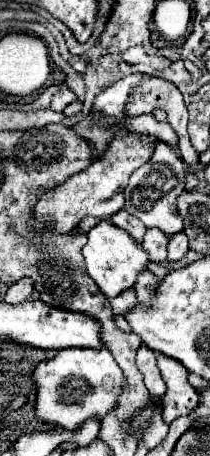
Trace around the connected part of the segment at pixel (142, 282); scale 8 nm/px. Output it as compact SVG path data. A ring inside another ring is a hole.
M143 270L143 272L137 276L137 282L135 282L137 300L139 300L141 304L149 304L149 298L151 298L151 294L155 292L157 286L159 286L159 280L157 280L149 270Z

